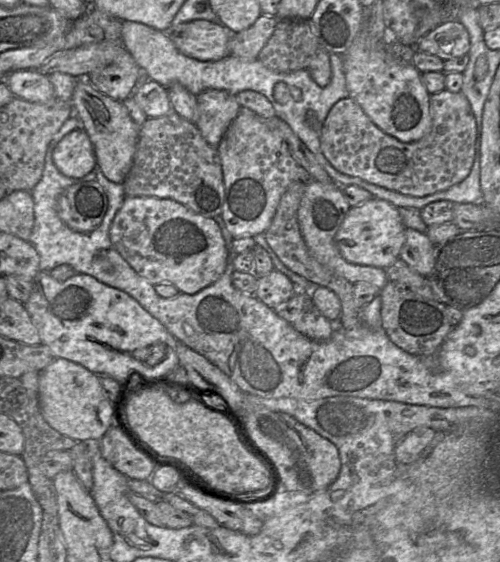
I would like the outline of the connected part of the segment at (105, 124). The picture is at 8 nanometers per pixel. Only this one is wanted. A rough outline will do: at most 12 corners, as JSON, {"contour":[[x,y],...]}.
{"contour":[[80,78],[70,101],[114,183],[132,166],[139,128],[121,101]]}

